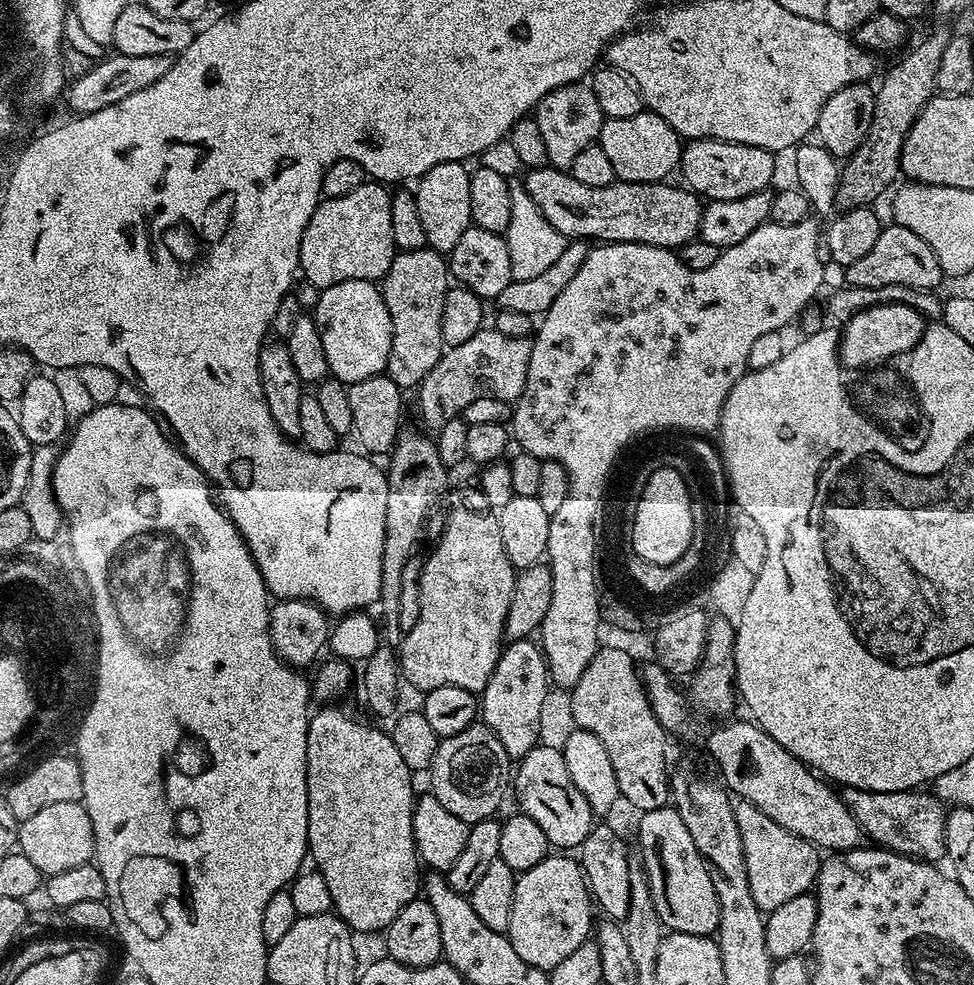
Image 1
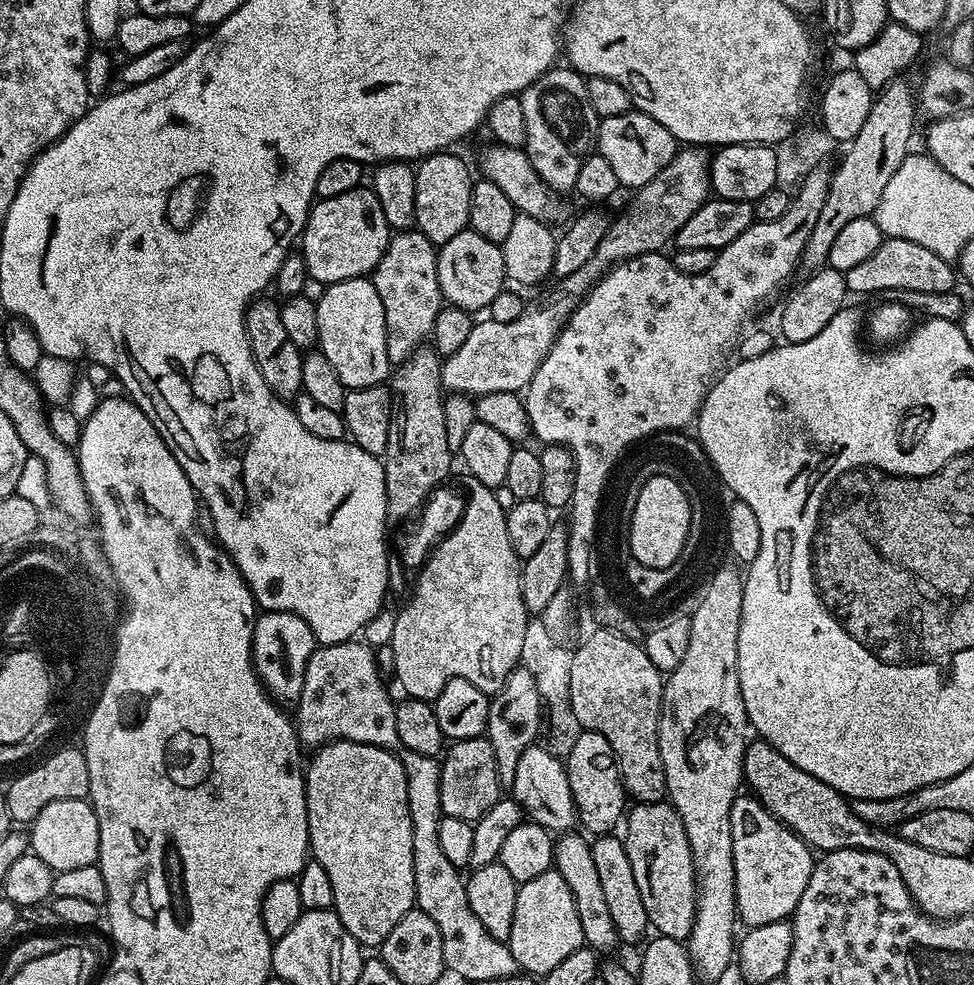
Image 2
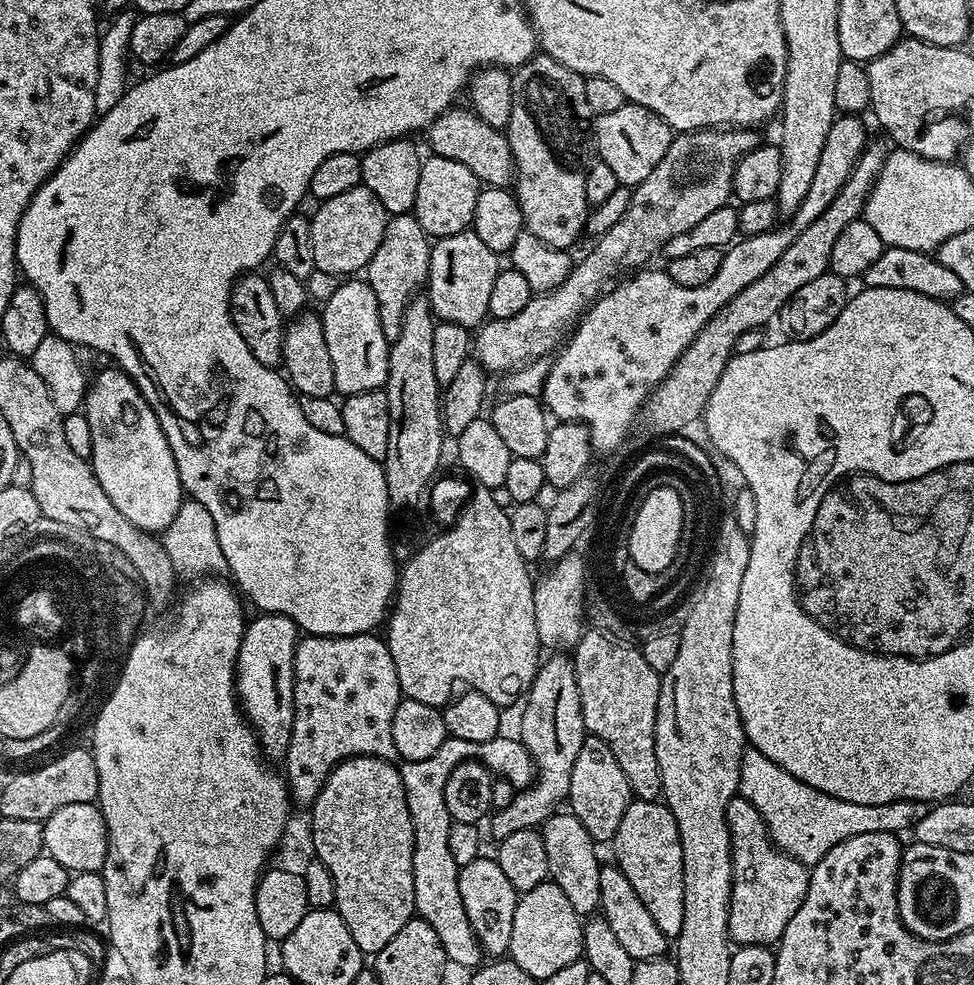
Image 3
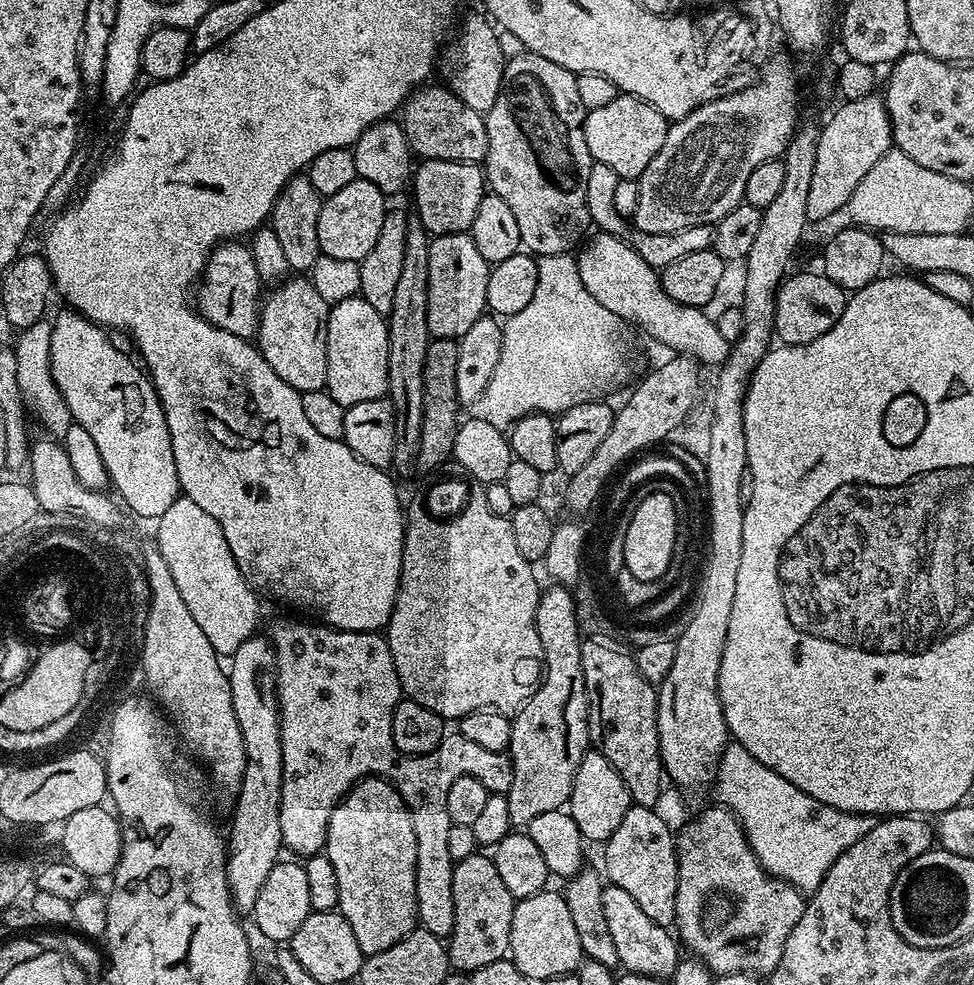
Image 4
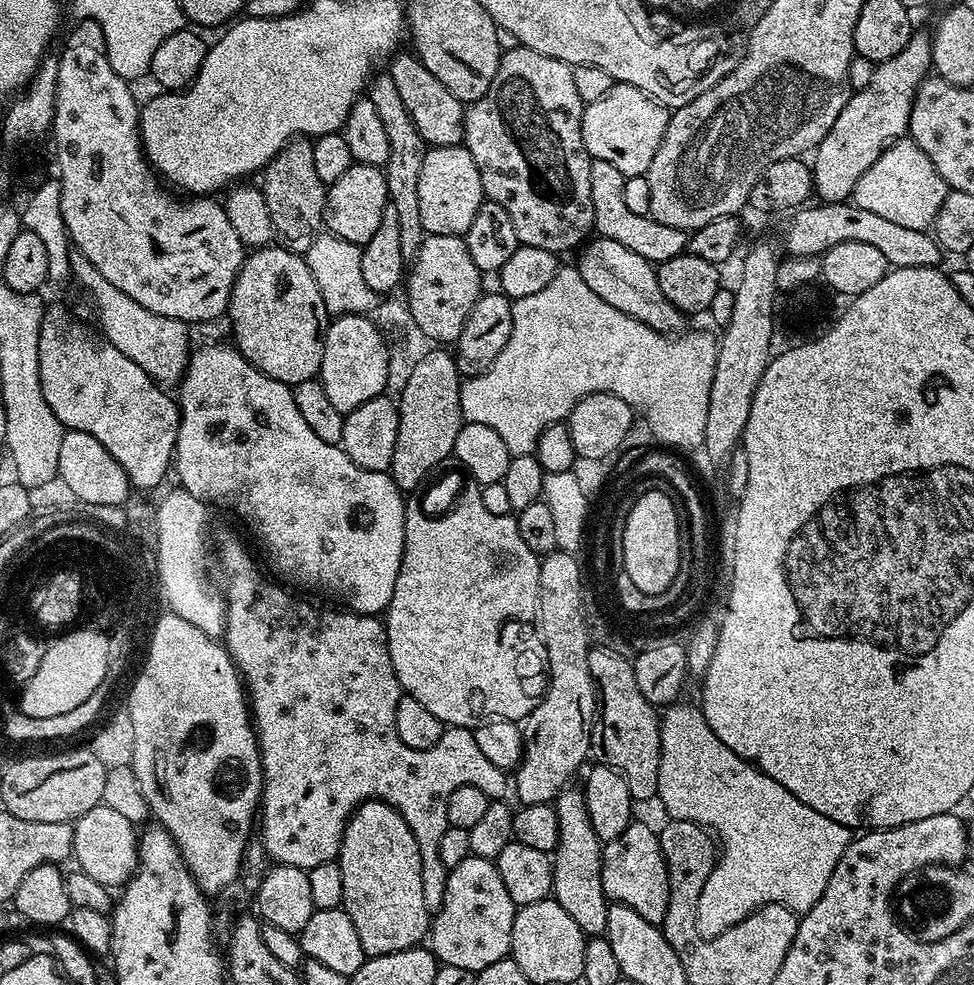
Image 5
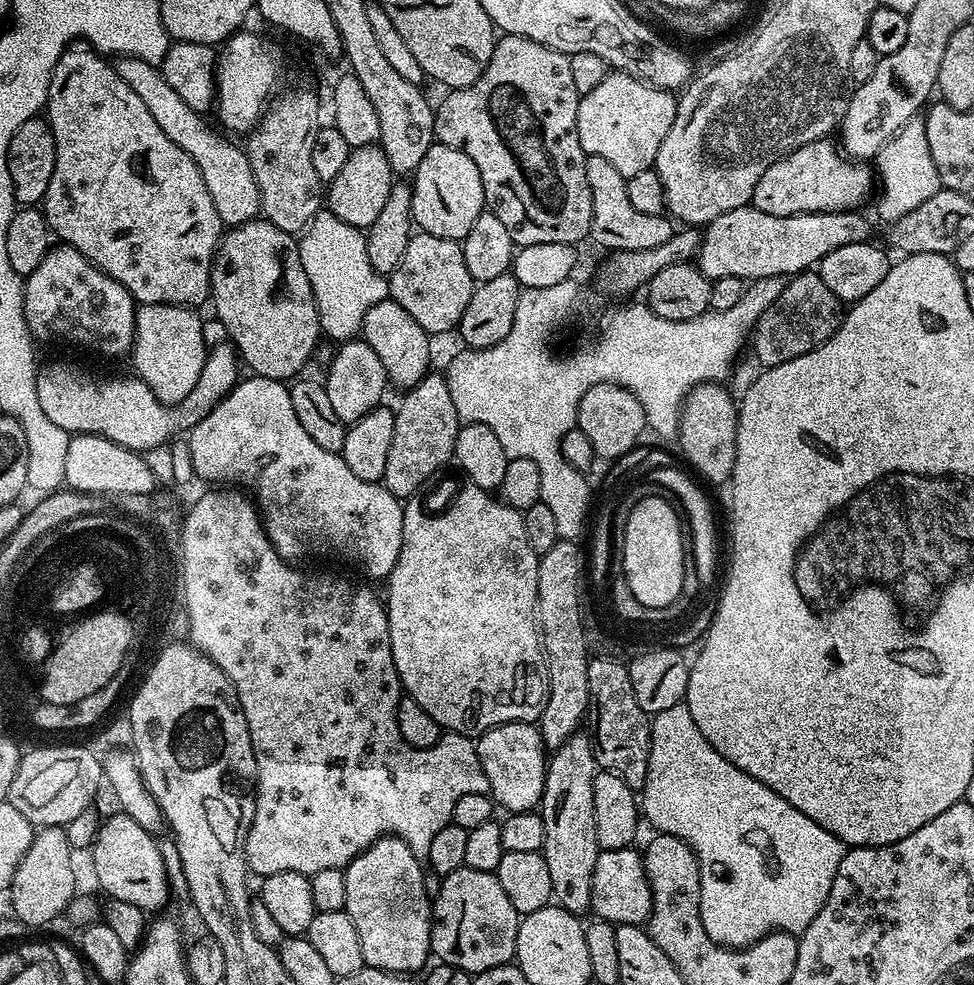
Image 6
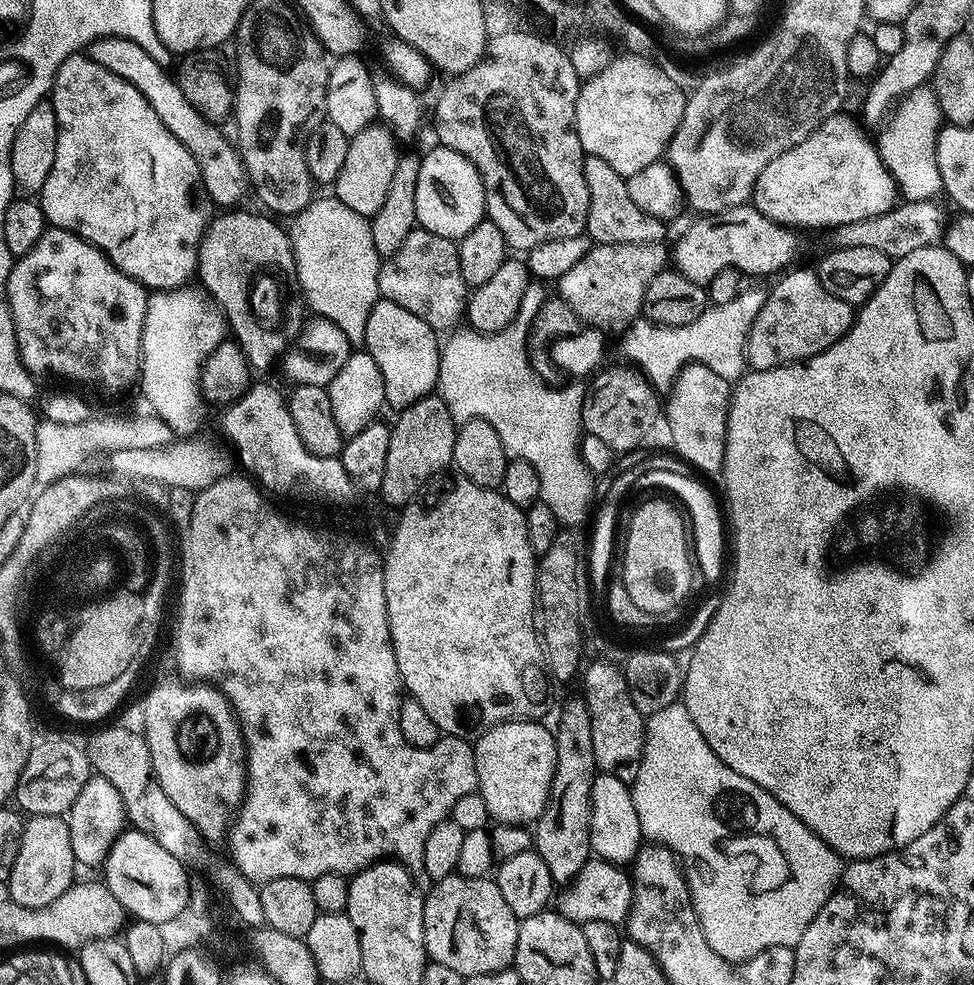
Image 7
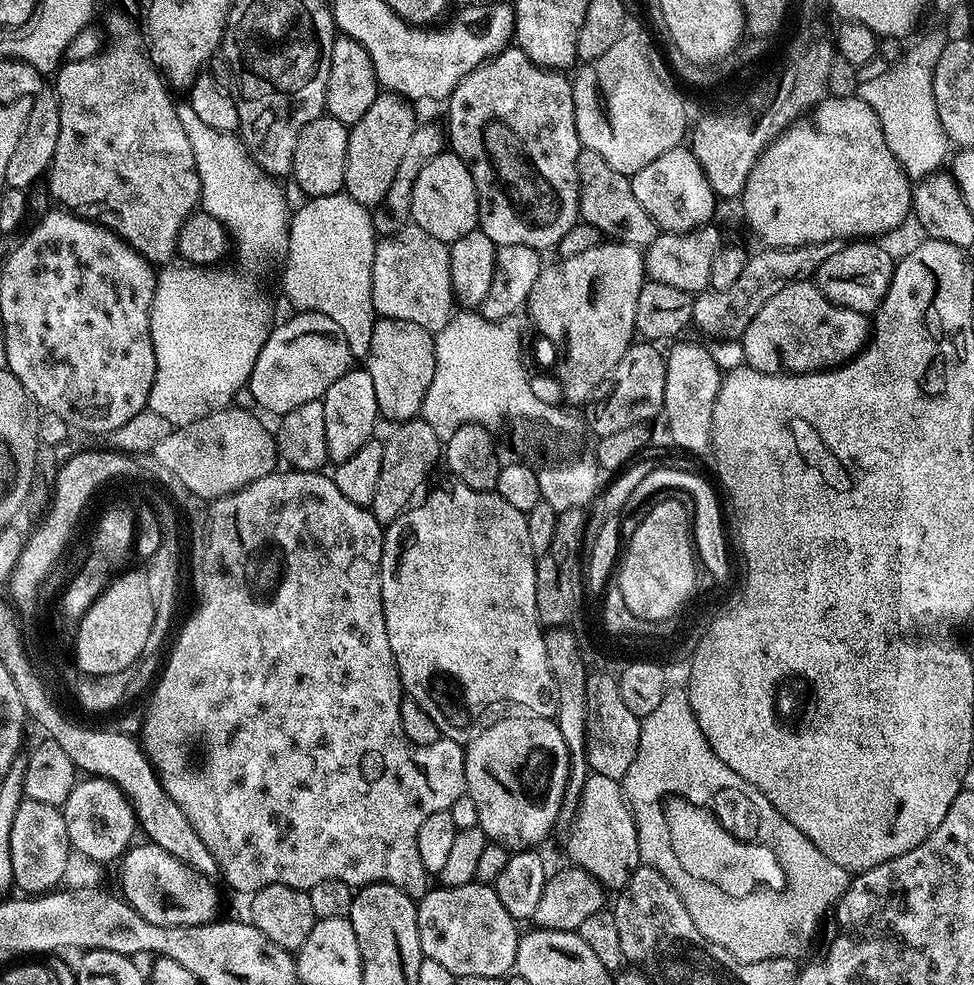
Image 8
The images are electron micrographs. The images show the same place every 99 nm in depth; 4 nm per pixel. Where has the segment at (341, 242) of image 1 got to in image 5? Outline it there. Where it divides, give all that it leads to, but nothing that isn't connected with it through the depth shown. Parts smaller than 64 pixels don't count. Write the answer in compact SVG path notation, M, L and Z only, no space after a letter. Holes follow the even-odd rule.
M354 162L350 170L338 178L338 182L327 185L323 227L333 236L362 246L374 238L374 230L378 230L378 222L382 222L384 207L388 203L388 187L383 171L375 164Z

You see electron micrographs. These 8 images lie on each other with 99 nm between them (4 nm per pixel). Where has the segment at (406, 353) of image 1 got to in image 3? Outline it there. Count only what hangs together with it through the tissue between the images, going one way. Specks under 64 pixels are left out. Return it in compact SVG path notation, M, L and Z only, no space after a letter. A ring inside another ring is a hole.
M405 214L389 219L382 234L382 242L378 242L378 250L374 250L374 258L370 258L368 263L366 279L370 290L374 290L374 298L378 300L382 334L386 334L390 342L398 338L406 306L427 285L431 257L430 238L424 233L422 226L418 226L415 215Z

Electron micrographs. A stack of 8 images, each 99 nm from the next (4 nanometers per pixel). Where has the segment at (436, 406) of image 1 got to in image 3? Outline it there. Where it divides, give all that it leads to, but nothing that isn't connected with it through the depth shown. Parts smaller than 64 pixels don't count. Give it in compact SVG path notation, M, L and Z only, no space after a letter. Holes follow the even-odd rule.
M718 127L673 135L670 150L666 150L666 158L654 166L654 174L649 174L642 183L632 188L626 214L622 214L618 223L610 226L610 230L593 243L596 245L581 260L575 261L572 273L554 291L533 295L528 304L514 314L514 318L489 319L477 329L473 339L477 363L489 373L507 374L547 357L547 352L551 353L565 339L566 333L581 319L585 309L601 295L602 289L609 283L607 280L615 272L622 268L636 270L647 265L648 256L655 252L657 255L666 242L674 238L674 234L686 234L690 226L702 222L702 218L729 203L733 195L732 179L736 163L758 146L756 134L752 130Z

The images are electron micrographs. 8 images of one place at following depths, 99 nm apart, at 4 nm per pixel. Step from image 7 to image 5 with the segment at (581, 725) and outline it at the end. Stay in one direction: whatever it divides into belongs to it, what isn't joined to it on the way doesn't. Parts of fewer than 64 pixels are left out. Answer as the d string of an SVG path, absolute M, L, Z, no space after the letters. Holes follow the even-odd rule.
M579 787L564 788L554 801L557 814L557 844L552 856L552 896L578 922L585 937L604 936L610 903L602 890L602 842L590 826L590 812Z

